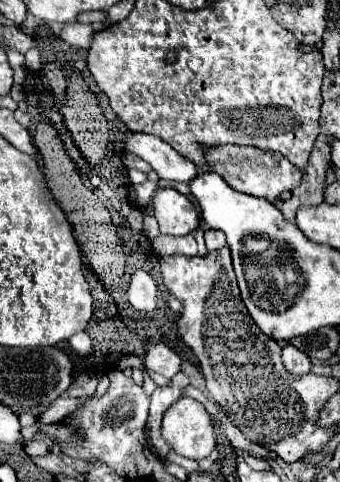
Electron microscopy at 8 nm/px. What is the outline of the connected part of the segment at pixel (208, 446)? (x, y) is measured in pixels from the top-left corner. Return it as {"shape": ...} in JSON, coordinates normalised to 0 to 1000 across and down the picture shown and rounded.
{"shape":[[[556,824],[515,832],[479,861],[479,911],[538,948],[585,956],[632,932],[626,878],[603,844]]]}

